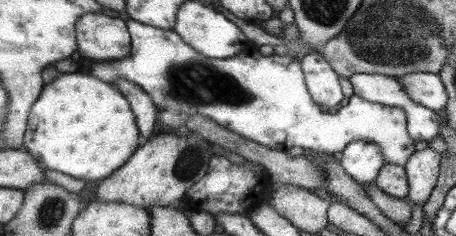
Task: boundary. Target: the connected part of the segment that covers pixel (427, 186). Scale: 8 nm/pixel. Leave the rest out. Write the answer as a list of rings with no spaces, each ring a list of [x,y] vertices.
[[[431,147],[412,153],[405,165],[407,181],[410,183],[408,201],[413,205],[426,204],[431,197],[440,175],[440,153]]]

